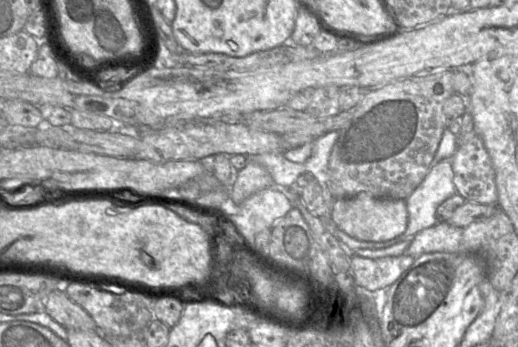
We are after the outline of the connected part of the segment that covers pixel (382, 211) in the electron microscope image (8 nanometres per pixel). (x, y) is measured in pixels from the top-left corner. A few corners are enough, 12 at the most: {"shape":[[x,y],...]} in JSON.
{"shape":[[336,198],[331,218],[350,237],[384,242],[405,232],[405,200]]}

